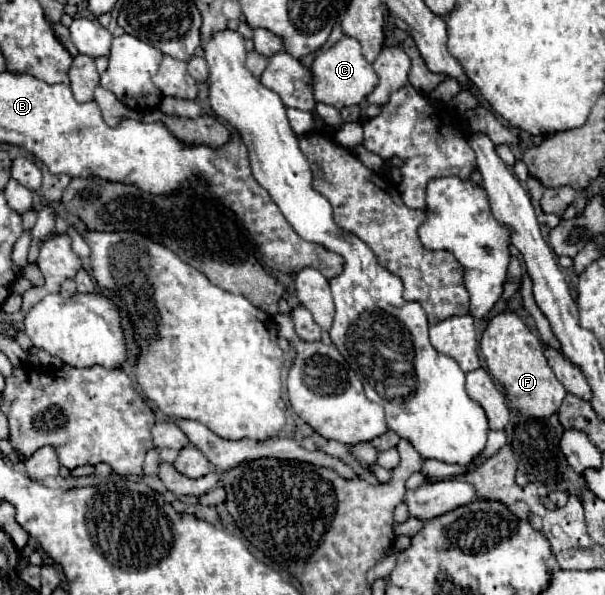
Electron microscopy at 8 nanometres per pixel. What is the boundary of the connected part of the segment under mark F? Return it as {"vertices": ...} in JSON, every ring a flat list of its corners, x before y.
{"vertices":[[505,311,491,317,481,335,479,347,491,377,495,377,503,385,511,407,515,407,517,411,529,417,539,417,539,419,557,413,567,391,551,373,551,367,547,365,547,359,543,357,541,339,533,335,515,313]]}

